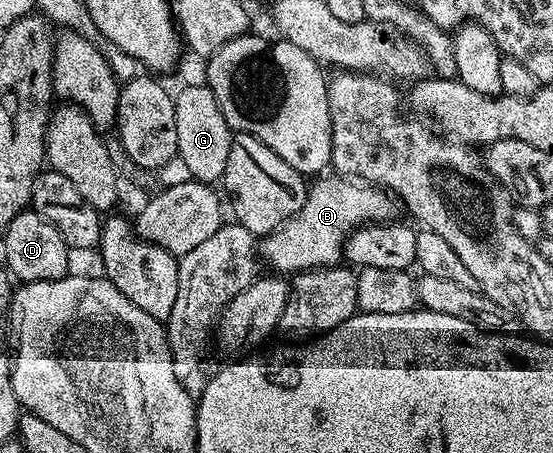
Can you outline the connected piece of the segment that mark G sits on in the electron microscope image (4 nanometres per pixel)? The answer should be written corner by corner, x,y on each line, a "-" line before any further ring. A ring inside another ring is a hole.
191,83
179,92
175,91
173,95
178,157
185,161
194,182
215,185
222,180
225,173
225,161
229,161
229,145
233,132
221,113
217,97
213,97
210,87
199,83

